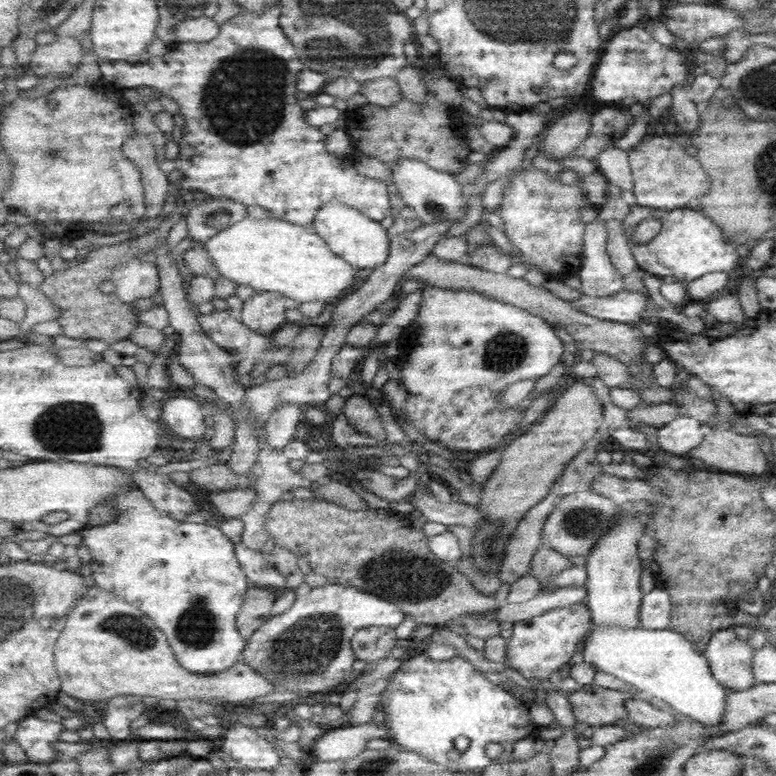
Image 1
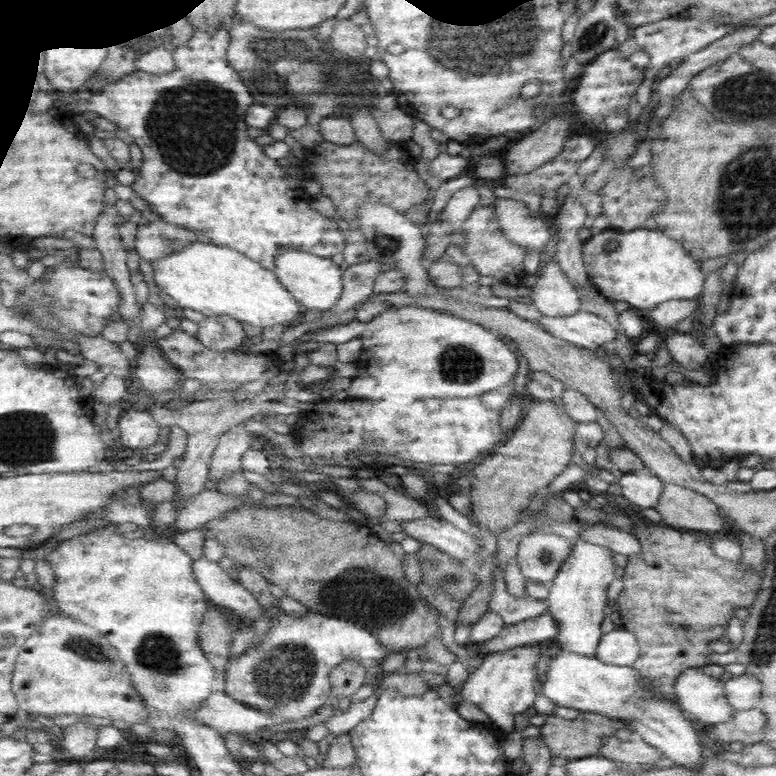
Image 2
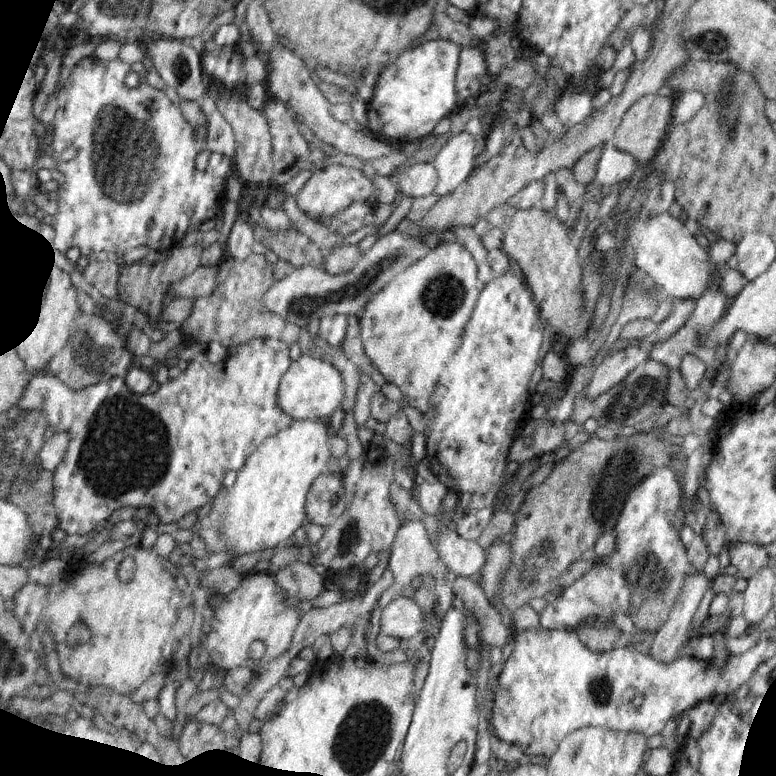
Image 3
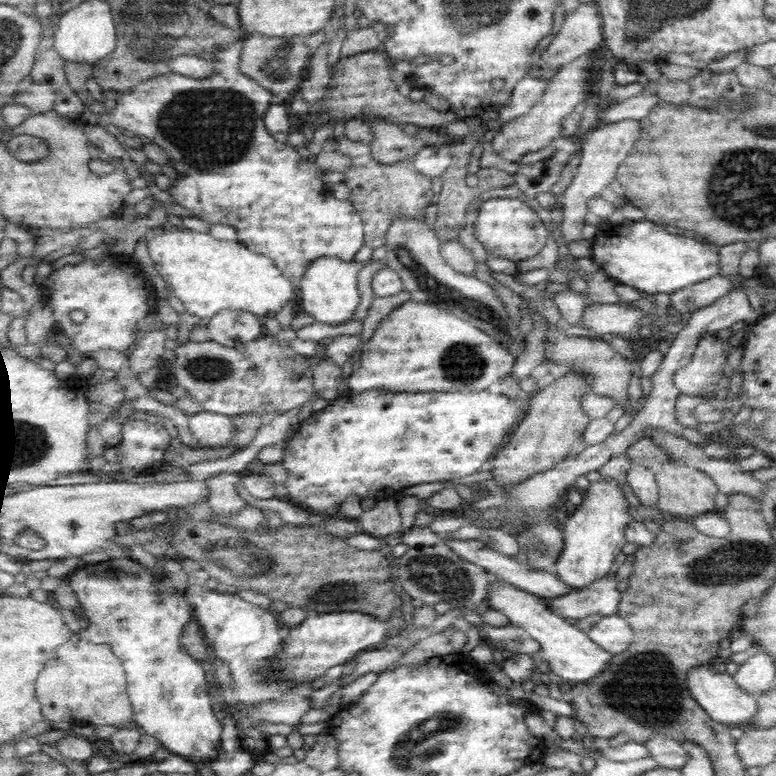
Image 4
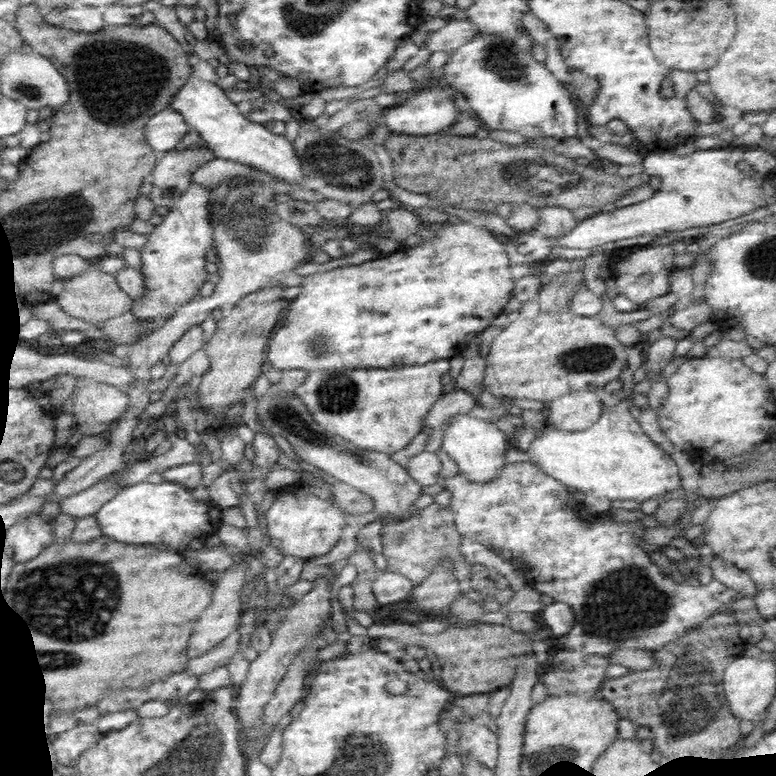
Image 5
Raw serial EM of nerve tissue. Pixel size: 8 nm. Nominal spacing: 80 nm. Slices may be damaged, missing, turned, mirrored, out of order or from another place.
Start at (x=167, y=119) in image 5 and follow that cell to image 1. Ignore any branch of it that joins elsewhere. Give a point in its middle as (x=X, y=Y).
(x=656, y=609)

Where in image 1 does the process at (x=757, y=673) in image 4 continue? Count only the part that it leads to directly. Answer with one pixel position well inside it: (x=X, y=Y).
(x=772, y=664)

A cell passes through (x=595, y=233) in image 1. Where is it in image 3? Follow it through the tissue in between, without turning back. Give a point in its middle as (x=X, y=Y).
(x=417, y=179)

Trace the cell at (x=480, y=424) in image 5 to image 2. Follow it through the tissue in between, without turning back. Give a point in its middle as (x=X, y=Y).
(x=317, y=282)

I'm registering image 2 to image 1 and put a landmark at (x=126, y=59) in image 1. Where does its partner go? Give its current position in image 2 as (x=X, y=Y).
(x=78, y=87)

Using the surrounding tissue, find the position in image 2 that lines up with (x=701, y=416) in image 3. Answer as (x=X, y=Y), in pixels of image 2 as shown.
(x=445, y=659)

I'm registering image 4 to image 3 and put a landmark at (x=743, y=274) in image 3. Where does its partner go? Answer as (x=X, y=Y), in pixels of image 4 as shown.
(x=596, y=628)

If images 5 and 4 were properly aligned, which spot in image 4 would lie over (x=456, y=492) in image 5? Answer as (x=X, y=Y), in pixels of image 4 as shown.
(x=356, y=254)

